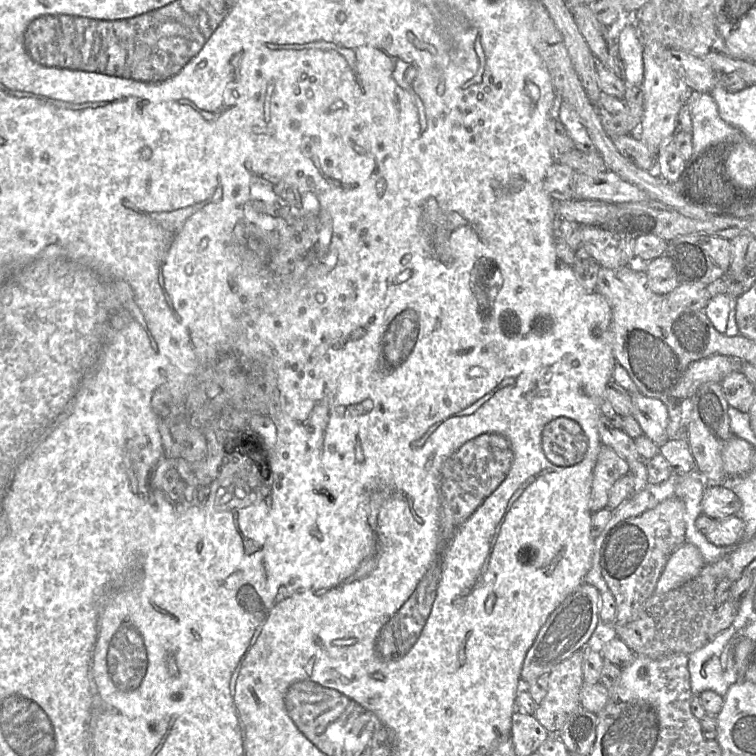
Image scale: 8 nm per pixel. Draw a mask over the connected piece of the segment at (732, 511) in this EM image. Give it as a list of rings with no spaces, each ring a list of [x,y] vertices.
[[[707,486],[701,501],[702,513],[712,519],[724,519],[738,515],[741,509],[739,497],[723,486]]]

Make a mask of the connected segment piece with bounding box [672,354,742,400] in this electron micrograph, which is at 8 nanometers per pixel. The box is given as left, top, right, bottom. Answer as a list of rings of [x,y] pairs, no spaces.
[[[712,355],[692,362],[672,391],[677,400],[691,398],[697,388],[706,382],[720,383],[729,373],[739,371],[741,360],[726,355]]]

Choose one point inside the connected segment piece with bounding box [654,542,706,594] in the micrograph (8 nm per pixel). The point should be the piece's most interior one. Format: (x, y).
(686, 563)

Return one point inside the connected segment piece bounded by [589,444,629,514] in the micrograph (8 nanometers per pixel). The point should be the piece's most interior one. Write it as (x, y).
(609, 467)

